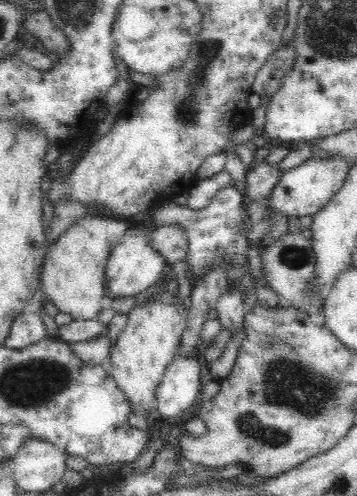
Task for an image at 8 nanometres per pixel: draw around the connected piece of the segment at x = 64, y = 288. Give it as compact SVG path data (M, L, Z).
M86 213L49 244L41 270L40 289L59 312L69 314L74 319L97 320L102 310L101 302L106 296L106 264L127 229L127 222L117 216L107 218Z

